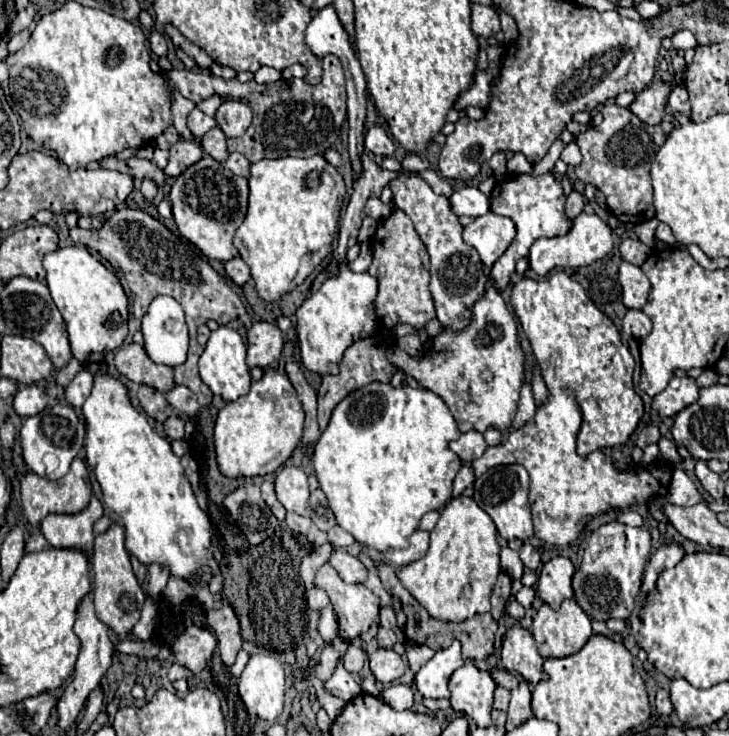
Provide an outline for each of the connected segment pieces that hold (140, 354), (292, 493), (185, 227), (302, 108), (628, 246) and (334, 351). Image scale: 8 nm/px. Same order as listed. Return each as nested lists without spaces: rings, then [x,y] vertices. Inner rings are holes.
[[[127,344],[115,354],[115,368],[135,384],[147,384],[159,392],[169,392],[173,382],[173,368],[155,364],[143,346]]]
[[[283,466],[275,478],[275,492],[279,502],[287,508],[287,512],[307,516],[309,482],[303,468]]]
[[[203,156],[197,164],[189,166],[171,186],[169,202],[173,208],[173,218],[177,230],[183,238],[195,244],[211,260],[231,260],[237,256],[233,246],[233,234],[241,226],[247,210],[249,186],[247,180],[235,174],[229,174],[217,160]]]
[[[327,54],[321,58],[323,74],[317,84],[307,84],[307,80],[299,78],[279,78],[271,84],[257,84],[255,80],[239,82],[223,80],[211,76],[209,72],[189,72],[189,70],[171,70],[167,72],[169,84],[173,84],[185,98],[193,100],[195,104],[219,94],[221,98],[235,98],[245,100],[251,104],[253,122],[239,138],[227,140],[229,152],[241,152],[249,162],[259,162],[263,158],[281,158],[281,156],[301,156],[311,158],[315,154],[323,154],[331,148],[339,136],[341,124],[347,118],[345,106],[345,74],[337,56]],[[325,108],[331,114],[325,114]]]
[[[623,238],[623,242],[619,244],[619,254],[625,262],[641,266],[649,254],[649,248],[639,240],[639,238]]]
[[[341,266],[339,276],[325,280],[323,286],[313,292],[295,312],[301,364],[315,374],[329,374],[329,362],[339,364],[343,352],[353,342],[371,336],[377,328],[377,316],[373,310],[375,296],[377,280],[367,272],[355,274],[347,266]]]

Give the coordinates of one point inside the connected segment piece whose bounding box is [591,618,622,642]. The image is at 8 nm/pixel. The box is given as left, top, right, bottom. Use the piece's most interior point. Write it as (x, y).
(599, 627)

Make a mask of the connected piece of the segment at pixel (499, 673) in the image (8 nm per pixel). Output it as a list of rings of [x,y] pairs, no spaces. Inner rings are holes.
[[[493,668],[493,670],[491,670],[491,674],[493,674],[493,680],[495,680],[499,686],[503,686],[503,688],[513,690],[513,688],[517,688],[517,686],[519,686],[517,676],[515,676],[515,674],[511,674],[511,672],[507,672],[507,670],[497,670],[497,668]]]

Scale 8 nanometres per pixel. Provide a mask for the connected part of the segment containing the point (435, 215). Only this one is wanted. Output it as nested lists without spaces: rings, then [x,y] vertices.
[[[399,176],[391,182],[393,204],[401,208],[415,224],[415,230],[427,252],[431,256],[431,296],[437,308],[437,320],[443,328],[451,328],[453,332],[461,332],[471,322],[471,306],[481,298],[481,288],[485,288],[483,262],[475,248],[467,246],[461,238],[463,226],[459,218],[451,212],[449,200],[431,190],[431,186],[419,176]]]

